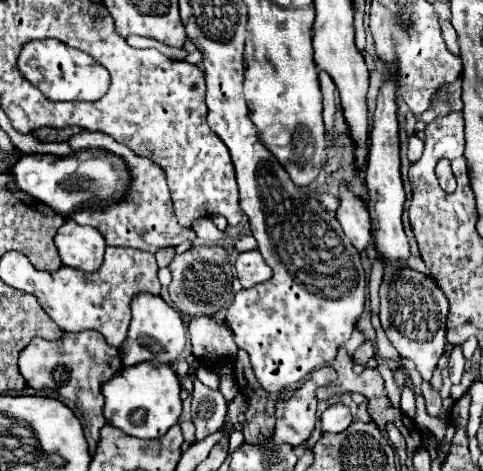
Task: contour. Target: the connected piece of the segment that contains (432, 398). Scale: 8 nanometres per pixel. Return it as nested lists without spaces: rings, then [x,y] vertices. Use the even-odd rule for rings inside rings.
[[[423,382],[423,384],[421,384],[421,390],[423,390],[427,413],[433,417],[438,417],[439,410],[441,410],[441,396],[439,396],[439,392],[433,390],[429,382]]]

